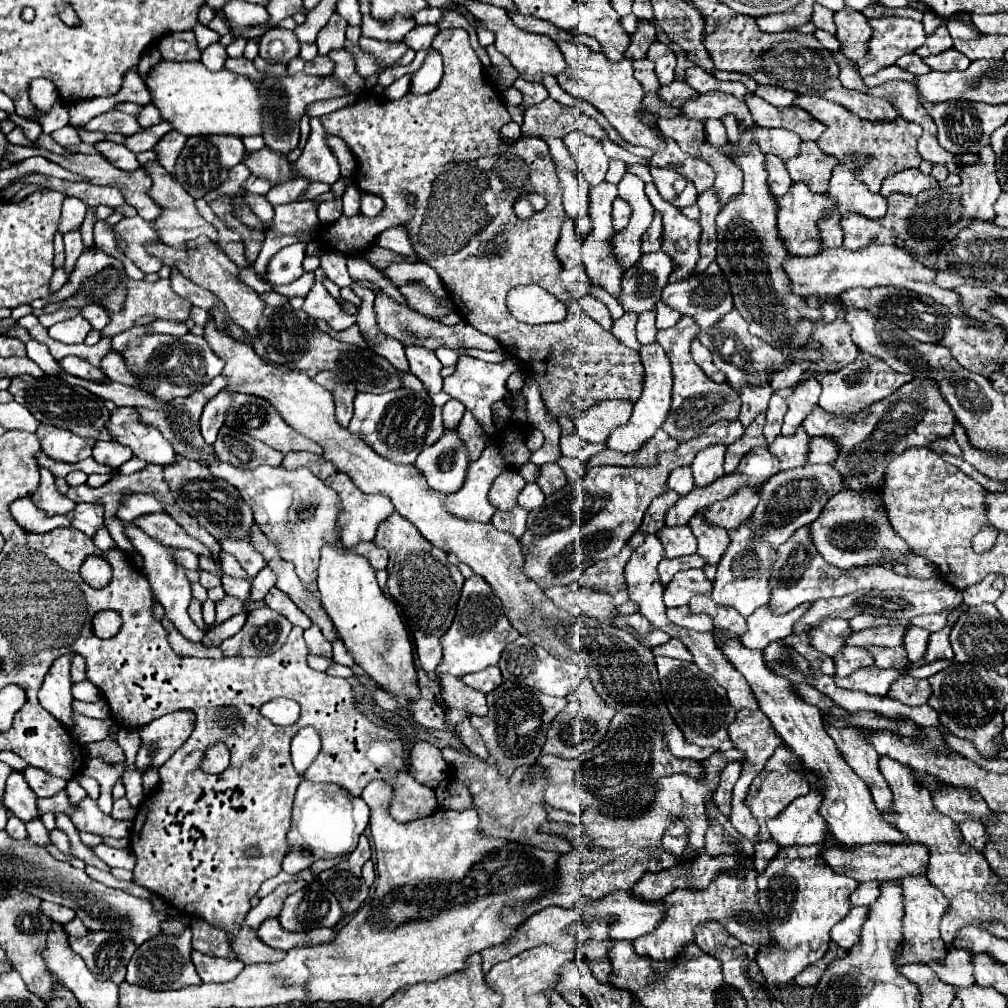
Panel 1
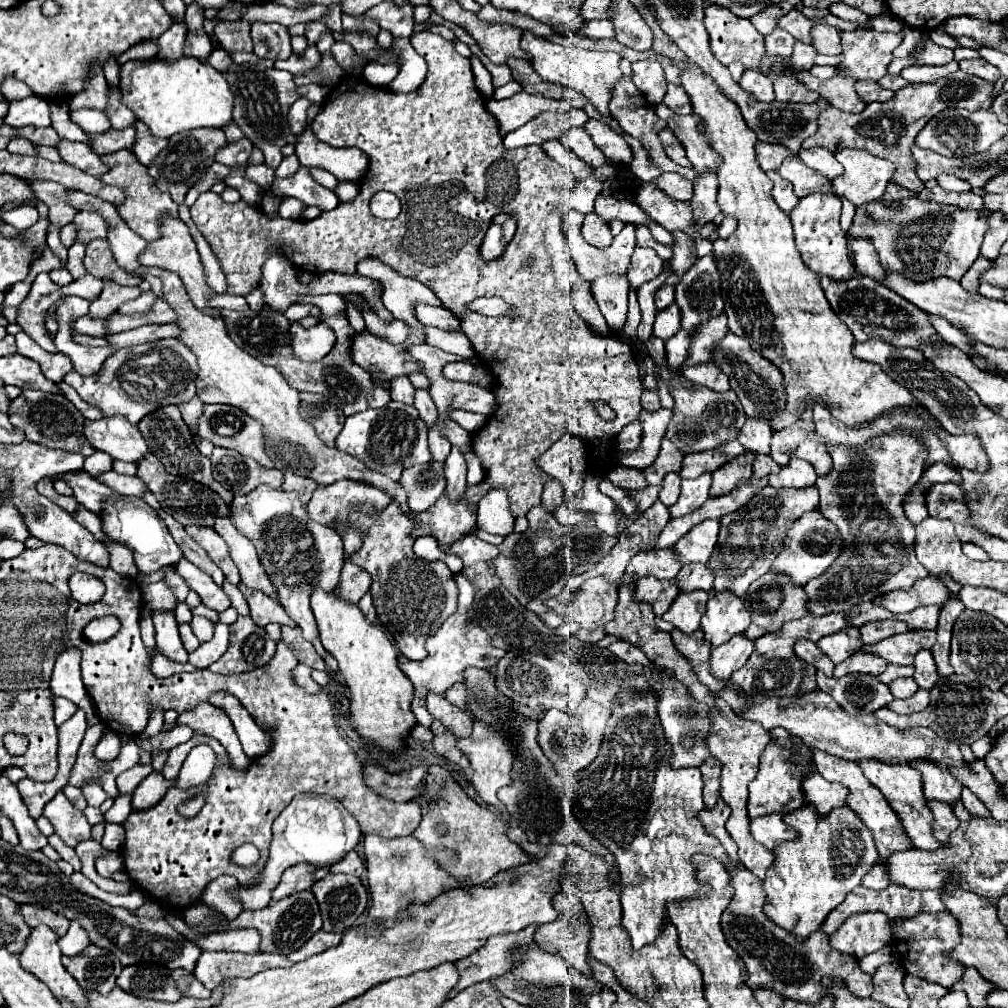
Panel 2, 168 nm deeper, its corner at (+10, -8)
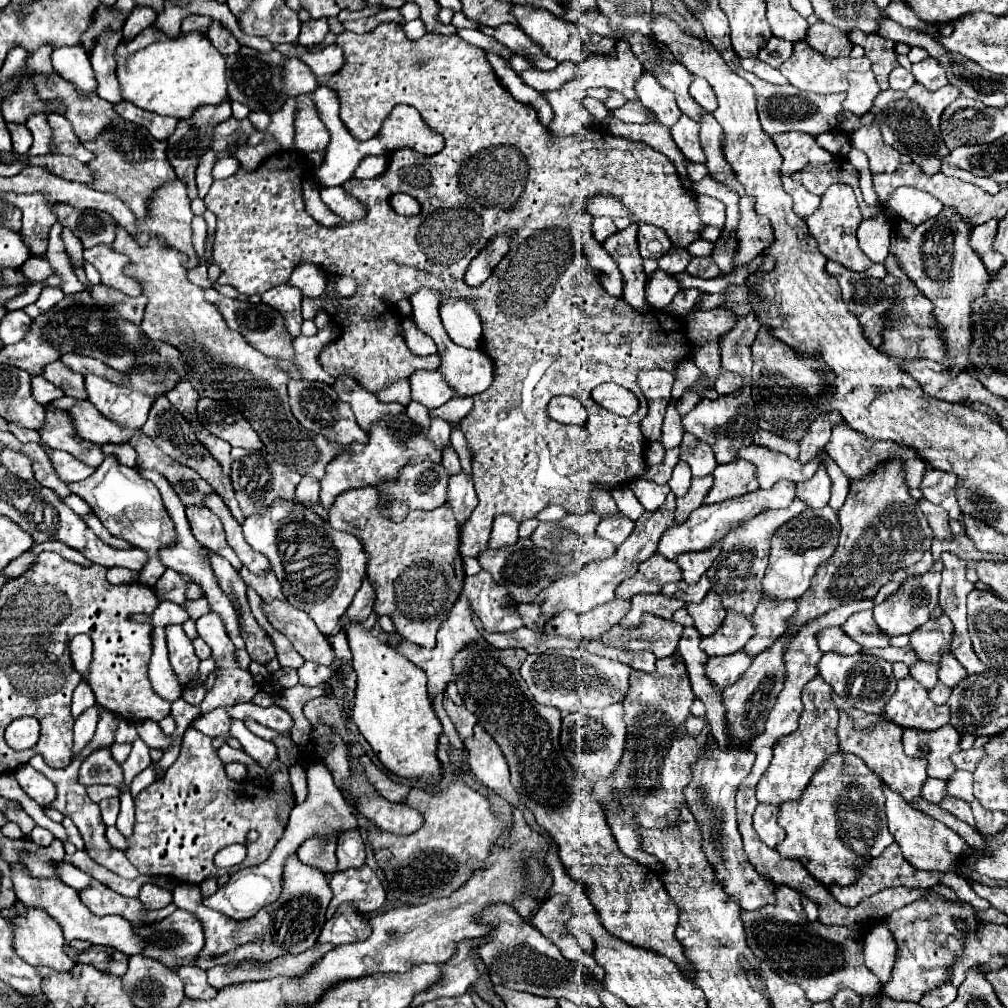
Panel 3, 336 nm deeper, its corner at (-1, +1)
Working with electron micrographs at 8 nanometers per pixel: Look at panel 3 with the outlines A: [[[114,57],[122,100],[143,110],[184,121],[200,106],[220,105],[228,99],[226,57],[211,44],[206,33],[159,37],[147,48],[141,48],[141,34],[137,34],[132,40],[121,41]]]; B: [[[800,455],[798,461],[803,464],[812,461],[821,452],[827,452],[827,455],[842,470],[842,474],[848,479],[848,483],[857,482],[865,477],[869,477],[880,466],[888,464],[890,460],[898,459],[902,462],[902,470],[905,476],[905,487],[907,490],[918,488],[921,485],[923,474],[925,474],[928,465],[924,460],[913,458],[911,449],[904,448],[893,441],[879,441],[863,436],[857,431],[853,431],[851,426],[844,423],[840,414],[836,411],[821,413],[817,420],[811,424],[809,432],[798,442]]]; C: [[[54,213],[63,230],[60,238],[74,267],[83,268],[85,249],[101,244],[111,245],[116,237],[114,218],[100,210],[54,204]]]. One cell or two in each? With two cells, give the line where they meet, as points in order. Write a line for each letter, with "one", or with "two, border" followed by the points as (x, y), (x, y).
A: one
B: two, border (843, 423), (837, 424), (831, 430), (828, 441), (824, 445), (824, 450)
C: two, border (64, 227), (76, 237), (85, 248)

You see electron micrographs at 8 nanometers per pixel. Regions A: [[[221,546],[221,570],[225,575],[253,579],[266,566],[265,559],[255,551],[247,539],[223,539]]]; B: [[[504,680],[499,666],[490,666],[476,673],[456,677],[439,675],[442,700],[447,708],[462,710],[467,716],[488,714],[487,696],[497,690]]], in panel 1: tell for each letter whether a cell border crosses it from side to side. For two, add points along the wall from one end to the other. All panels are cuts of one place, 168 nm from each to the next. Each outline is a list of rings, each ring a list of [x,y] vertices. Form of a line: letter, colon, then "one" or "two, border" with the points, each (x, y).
A: two, border (222, 551), (230, 554), (248, 577)
B: two, border (461, 678), (468, 686), (487, 695)

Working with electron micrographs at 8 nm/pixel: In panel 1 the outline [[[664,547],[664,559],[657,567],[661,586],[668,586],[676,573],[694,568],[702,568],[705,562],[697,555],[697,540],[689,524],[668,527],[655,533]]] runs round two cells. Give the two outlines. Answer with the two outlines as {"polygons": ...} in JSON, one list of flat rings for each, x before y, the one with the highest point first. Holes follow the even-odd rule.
{"polygons":[[[689,524,674,527,664,526,655,535,661,541,661,546,664,547,664,558,666,559,687,557,697,551,696,536]],[[693,553,687,557,676,559,662,559,657,567,657,574,660,578,661,586,668,586,676,573,687,571,694,568,704,567,705,562,702,561,700,555]]]}

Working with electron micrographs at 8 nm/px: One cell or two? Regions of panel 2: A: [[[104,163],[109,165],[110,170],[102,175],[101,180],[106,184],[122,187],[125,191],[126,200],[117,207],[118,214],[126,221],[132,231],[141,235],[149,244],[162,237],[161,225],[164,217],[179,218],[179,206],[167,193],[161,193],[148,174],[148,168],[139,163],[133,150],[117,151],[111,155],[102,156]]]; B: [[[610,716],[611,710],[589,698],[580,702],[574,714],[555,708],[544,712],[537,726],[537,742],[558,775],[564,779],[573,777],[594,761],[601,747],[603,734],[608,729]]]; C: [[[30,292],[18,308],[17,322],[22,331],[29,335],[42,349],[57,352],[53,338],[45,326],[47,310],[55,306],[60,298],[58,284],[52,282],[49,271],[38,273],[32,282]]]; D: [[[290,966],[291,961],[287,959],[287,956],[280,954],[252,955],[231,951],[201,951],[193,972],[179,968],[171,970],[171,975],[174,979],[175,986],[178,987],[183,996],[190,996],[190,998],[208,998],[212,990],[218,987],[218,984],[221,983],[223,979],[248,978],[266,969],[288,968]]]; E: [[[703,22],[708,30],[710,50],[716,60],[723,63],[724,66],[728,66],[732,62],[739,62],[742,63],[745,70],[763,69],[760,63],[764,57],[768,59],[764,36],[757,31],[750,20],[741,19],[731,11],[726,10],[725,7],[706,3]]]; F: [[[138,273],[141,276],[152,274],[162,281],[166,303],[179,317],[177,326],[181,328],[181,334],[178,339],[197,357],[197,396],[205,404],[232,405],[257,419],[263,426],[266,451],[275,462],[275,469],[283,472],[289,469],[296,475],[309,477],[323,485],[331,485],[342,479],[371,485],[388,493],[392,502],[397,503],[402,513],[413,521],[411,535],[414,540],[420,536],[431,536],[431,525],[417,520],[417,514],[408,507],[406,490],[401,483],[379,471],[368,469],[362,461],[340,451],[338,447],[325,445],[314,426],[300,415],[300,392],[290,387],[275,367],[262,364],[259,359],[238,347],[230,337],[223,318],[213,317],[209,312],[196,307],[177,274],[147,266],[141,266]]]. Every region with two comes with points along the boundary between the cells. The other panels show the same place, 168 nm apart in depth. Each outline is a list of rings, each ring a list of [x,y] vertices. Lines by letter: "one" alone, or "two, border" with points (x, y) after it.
A: one
B: one
C: one
D: two, border (193, 972), (197, 979), (211, 990)
E: one
F: one

